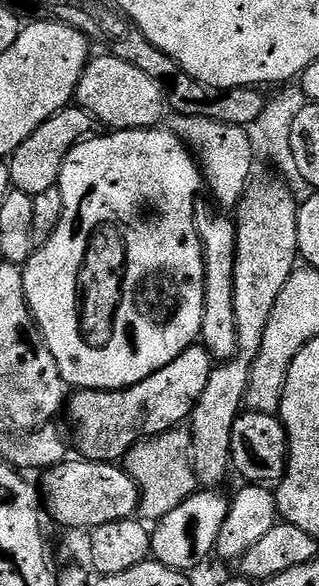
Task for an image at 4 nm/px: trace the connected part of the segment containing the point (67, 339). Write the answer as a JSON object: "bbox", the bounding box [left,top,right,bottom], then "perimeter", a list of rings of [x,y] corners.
{"bbox":[22,129,204,391],"perimeter":[[[149,129],[149,130],[147,130],[147,131],[112,131],[112,132],[111,132],[111,133],[104,133],[104,134],[108,134],[108,135],[99,135],[99,133],[96,133],[96,134],[93,134],[93,135],[92,135],[92,136],[91,136],[91,137],[89,137],[89,138],[87,138],[87,139],[85,139],[85,140],[83,140],[83,141],[81,141],[81,142],[79,142],[79,143],[77,143],[77,144],[76,144],[76,147],[75,147],[75,148],[74,148],[74,149],[70,149],[70,153],[69,153],[69,154],[68,154],[68,156],[67,156],[67,157],[66,157],[66,161],[65,161],[65,162],[64,162],[64,164],[63,164],[63,165],[62,165],[62,173],[61,173],[61,174],[60,174],[60,182],[59,182],[59,184],[58,184],[58,186],[59,186],[59,189],[60,189],[60,192],[61,192],[61,193],[62,193],[62,205],[63,205],[63,206],[64,206],[64,208],[63,208],[63,209],[62,209],[62,221],[58,221],[58,229],[54,229],[54,233],[53,233],[53,234],[52,234],[52,236],[51,236],[51,237],[50,237],[50,241],[46,241],[46,242],[45,242],[45,243],[42,243],[42,244],[39,244],[39,246],[37,246],[37,248],[36,248],[36,250],[35,250],[35,251],[33,251],[33,252],[32,252],[32,256],[31,256],[31,257],[30,257],[30,258],[28,258],[28,262],[27,262],[27,263],[25,263],[25,264],[23,264],[23,267],[22,267],[22,270],[23,270],[23,272],[24,272],[24,288],[25,288],[25,289],[26,289],[26,297],[27,297],[27,298],[28,298],[28,304],[29,304],[29,305],[30,305],[30,307],[31,307],[31,309],[32,309],[32,312],[33,312],[33,313],[34,313],[34,315],[35,315],[35,317],[36,317],[36,320],[37,320],[37,321],[38,321],[38,323],[39,323],[39,325],[40,325],[40,328],[41,328],[41,329],[42,329],[42,331],[43,331],[43,333],[44,333],[44,336],[45,336],[45,337],[46,337],[46,341],[47,341],[47,342],[48,342],[48,344],[49,344],[49,345],[50,345],[50,353],[54,353],[54,361],[58,361],[58,369],[59,369],[59,370],[60,370],[60,372],[62,372],[62,373],[63,373],[63,375],[64,375],[64,382],[65,382],[65,384],[68,384],[68,385],[71,385],[71,386],[72,386],[72,383],[73,383],[73,385],[74,385],[74,386],[73,386],[73,388],[76,388],[76,389],[85,389],[85,390],[92,390],[92,391],[121,391],[121,390],[122,390],[122,389],[123,389],[123,388],[124,388],[124,387],[133,387],[133,386],[134,386],[134,384],[136,384],[136,383],[141,383],[141,381],[143,381],[143,379],[145,379],[145,378],[146,378],[146,377],[150,377],[150,376],[151,376],[151,375],[153,375],[153,373],[154,373],[154,372],[156,372],[156,371],[157,371],[157,370],[158,370],[158,369],[159,369],[159,367],[165,367],[165,366],[166,366],[166,365],[170,365],[170,361],[174,361],[174,360],[175,360],[175,359],[176,359],[176,358],[178,358],[178,357],[179,357],[179,356],[180,356],[180,354],[181,354],[181,353],[182,353],[182,352],[183,352],[183,351],[184,351],[184,350],[185,350],[185,349],[187,349],[187,347],[191,347],[191,346],[193,346],[193,344],[195,344],[195,343],[196,343],[196,342],[197,342],[197,340],[199,340],[199,338],[200,338],[200,330],[201,330],[201,329],[202,329],[202,317],[203,317],[203,316],[204,316],[204,244],[203,244],[203,242],[202,242],[202,231],[201,231],[201,228],[200,228],[200,227],[199,227],[199,226],[198,226],[198,227],[197,227],[197,228],[196,228],[196,198],[198,198],[198,197],[199,197],[199,195],[200,195],[200,171],[201,171],[201,168],[200,168],[200,167],[199,167],[199,166],[198,166],[198,163],[197,163],[197,167],[198,167],[198,168],[196,168],[196,163],[195,163],[195,161],[194,161],[194,160],[192,160],[192,155],[193,155],[193,152],[192,152],[192,151],[191,151],[191,150],[189,150],[189,148],[188,148],[188,147],[187,147],[187,146],[186,146],[186,144],[185,144],[185,142],[184,142],[184,140],[182,140],[182,139],[179,139],[179,138],[178,138],[178,136],[176,136],[176,135],[173,135],[173,134],[172,134],[172,132],[171,132],[171,131],[169,131],[169,130],[167,130],[167,129]]]}

